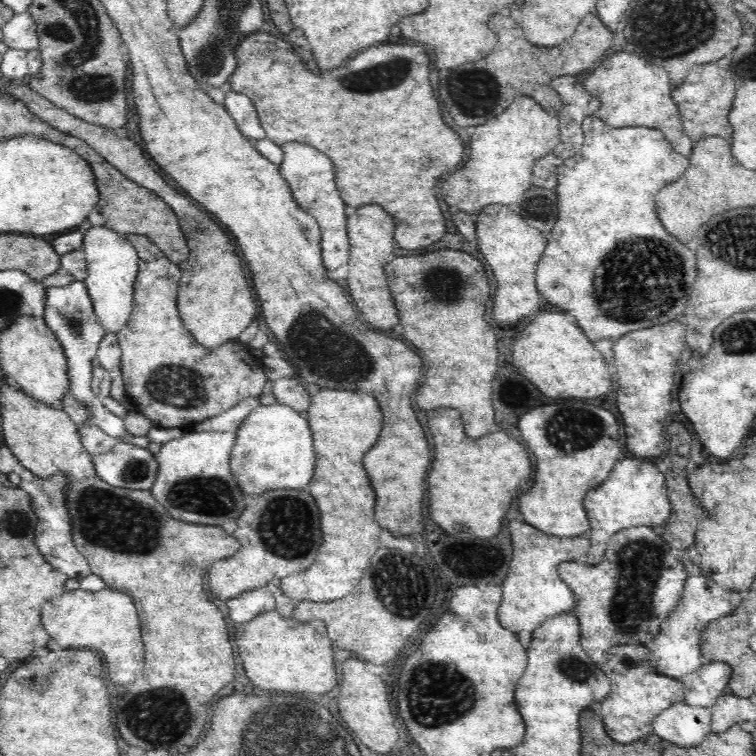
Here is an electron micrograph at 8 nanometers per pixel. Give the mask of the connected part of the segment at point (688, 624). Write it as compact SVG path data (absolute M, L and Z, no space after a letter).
M698 575L688 577L684 592L678 606L668 613L666 620L660 626L660 632L650 643L650 662L660 673L672 678L682 678L686 674L698 670L705 659L701 651L701 634L706 625L733 613L743 601L738 591L726 589L714 582L710 577Z

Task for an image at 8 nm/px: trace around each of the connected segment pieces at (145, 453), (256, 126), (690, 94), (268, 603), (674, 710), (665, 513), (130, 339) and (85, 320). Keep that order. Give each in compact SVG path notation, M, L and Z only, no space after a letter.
M118 443L110 452L91 458L96 474L114 488L150 491L159 464L153 452L128 443Z
M228 82L224 85L222 103L246 138L262 140L267 137L252 100L241 92L234 92Z
M716 62L698 64L688 72L688 78L678 90L672 92L681 114L684 132L695 142L706 136L720 136L728 141L733 139L733 128L729 121L737 88L728 70L722 70Z
M267 586L256 587L225 600L232 622L242 624L275 609L275 598Z
M676 703L658 714L653 730L666 744L698 746L712 733L711 718L710 707Z
M623 458L616 461L606 482L592 489L585 498L586 512L591 523L591 547L583 560L588 565L603 560L609 540L619 531L636 526L648 526L661 530L672 514L672 503L667 494L665 474L650 462Z
M127 234L125 240L132 243L140 258L139 272L135 282L134 309L126 326L118 332L121 348L121 369L125 396L133 409L147 416L153 426L162 428L181 427L187 430L194 423L218 416L248 396L262 394L268 378L263 359L253 355L251 349L240 343L226 342L218 348L200 346L182 324L178 311L179 282L182 280L182 265L170 261L150 238L139 234Z
M74 281L68 286L47 288L47 302L43 317L62 345L69 379L68 392L84 405L84 409L90 411L90 418L94 424L97 424L106 434L122 438L129 434L123 418L112 414L92 390L92 378L94 378L92 360L97 357L99 344L107 332L94 314L86 287L85 281Z

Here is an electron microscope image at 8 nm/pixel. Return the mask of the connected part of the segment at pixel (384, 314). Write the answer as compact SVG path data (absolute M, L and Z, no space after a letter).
M370 204L370 206L360 206L360 208L354 208L354 206L346 205L345 208L346 216L348 217L348 236L350 236L350 274L343 283L345 284L346 290L350 295L350 300L353 302L355 308L363 315L363 318L373 328L391 330L400 322L398 316L398 309L396 307L396 301L392 296L388 277L386 274L386 264L392 262L397 256L393 250L396 248L396 228L395 220L392 220L392 216L378 204Z

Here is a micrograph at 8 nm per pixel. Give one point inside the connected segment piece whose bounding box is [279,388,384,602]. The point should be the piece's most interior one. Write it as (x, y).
(345, 424)

